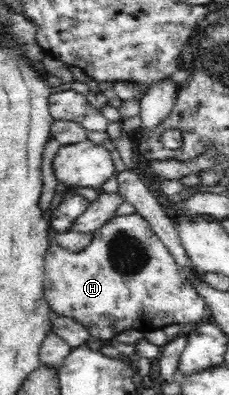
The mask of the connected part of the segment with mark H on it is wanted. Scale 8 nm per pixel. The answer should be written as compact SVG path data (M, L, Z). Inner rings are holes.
M139 213L123 215L122 217L113 217L108 223L105 223L101 229L97 229L97 231L93 232L92 235L93 240L91 244L81 252L72 253L54 242L52 242L47 249L44 259L44 294L45 299L48 301L50 311L54 311L61 317L75 319L77 323L85 326L89 334L91 334L92 339L100 340L103 343L113 341L114 337L128 330L139 330L141 333L145 334L149 331L164 329L173 324L183 324L189 329L196 326L199 322L201 323L201 318L206 315L205 313L208 311L205 300L197 294L197 290L195 290L193 284L189 283L188 275L184 273L181 267L177 266L169 249L160 241L160 238L152 231L152 226Z

